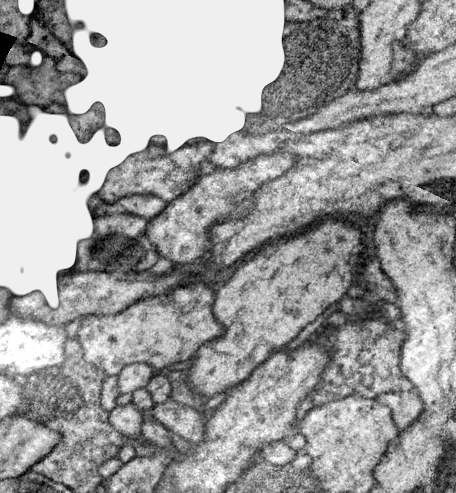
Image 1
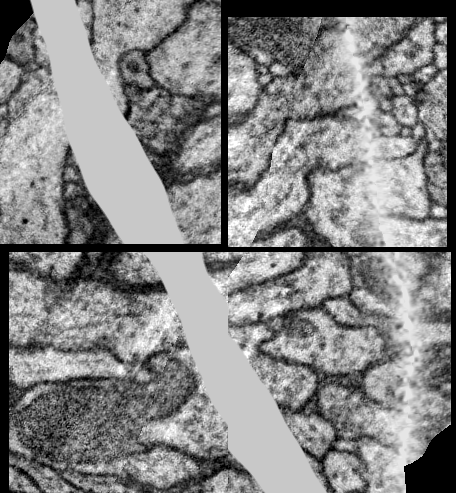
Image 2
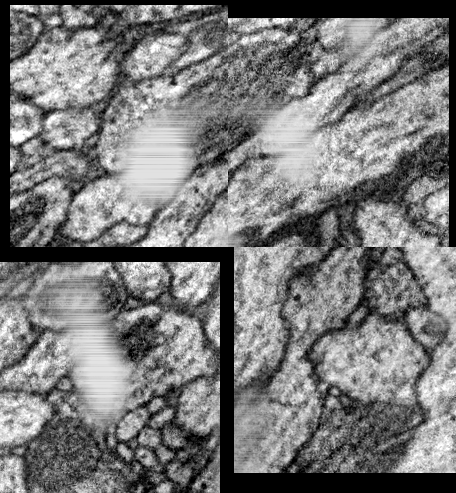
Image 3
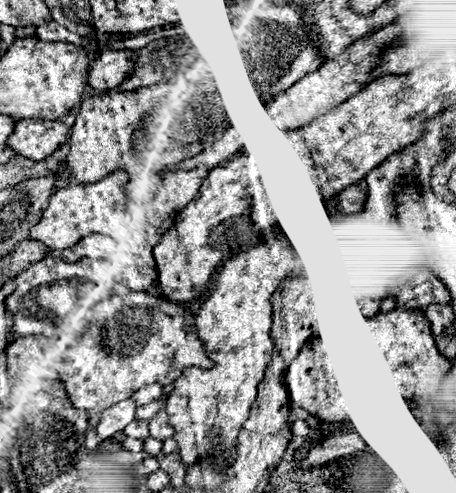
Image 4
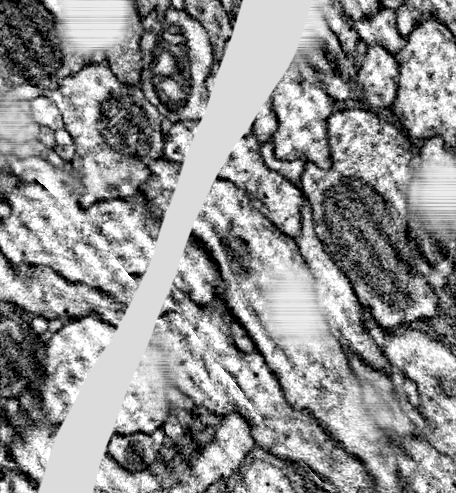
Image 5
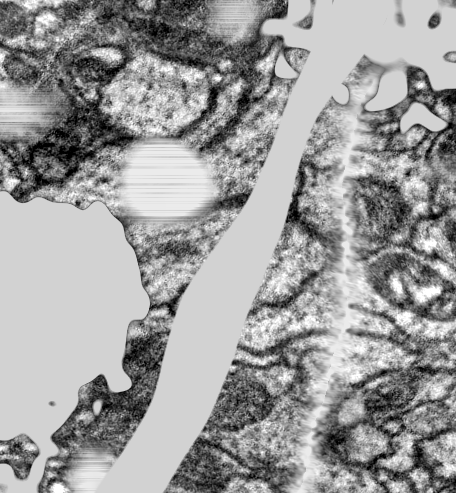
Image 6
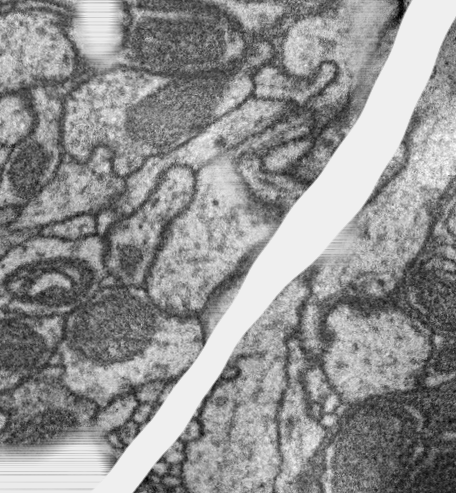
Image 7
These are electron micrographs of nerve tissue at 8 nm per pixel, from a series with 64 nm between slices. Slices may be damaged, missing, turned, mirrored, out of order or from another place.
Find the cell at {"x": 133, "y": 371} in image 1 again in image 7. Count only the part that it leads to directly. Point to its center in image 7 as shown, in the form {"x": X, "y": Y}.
{"x": 121, "y": 411}

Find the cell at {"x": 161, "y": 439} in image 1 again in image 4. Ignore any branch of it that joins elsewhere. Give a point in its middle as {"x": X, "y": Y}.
{"x": 177, "y": 471}

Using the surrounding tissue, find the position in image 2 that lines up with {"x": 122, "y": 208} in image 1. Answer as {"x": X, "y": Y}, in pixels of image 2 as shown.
{"x": 363, "y": 317}

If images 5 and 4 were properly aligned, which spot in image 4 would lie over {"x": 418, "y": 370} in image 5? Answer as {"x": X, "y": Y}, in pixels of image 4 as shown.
{"x": 356, "y": 25}

